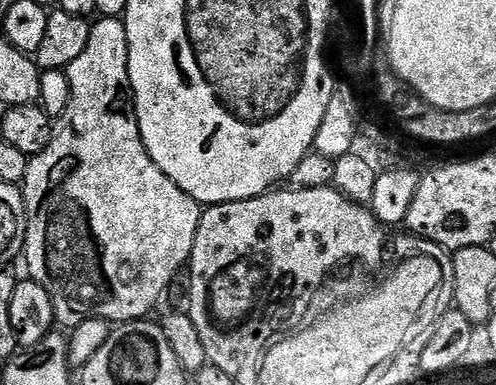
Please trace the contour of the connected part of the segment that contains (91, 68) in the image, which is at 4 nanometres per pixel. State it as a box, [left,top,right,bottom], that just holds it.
[20,16,204,325]

